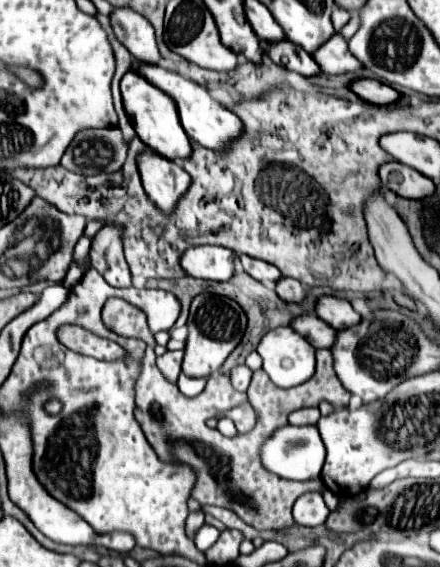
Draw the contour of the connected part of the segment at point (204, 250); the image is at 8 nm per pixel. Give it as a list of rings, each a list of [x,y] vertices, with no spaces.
[[[191,246],[191,250],[183,252],[179,264],[193,278],[225,282],[235,272],[231,256],[233,252],[223,246]]]

